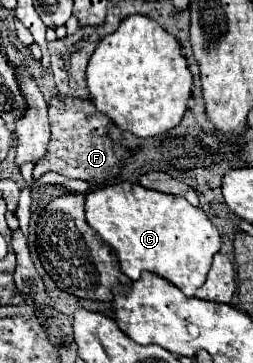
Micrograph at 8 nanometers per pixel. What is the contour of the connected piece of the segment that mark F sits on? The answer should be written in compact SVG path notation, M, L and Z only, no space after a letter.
M55 95L55 99L51 99L49 105L49 121L51 121L51 141L45 157L39 163L35 163L33 179L39 179L47 171L55 171L69 179L101 183L107 179L115 179L125 159L129 159L131 155L129 147L117 145L107 137L111 119L95 111L95 105L89 99Z

